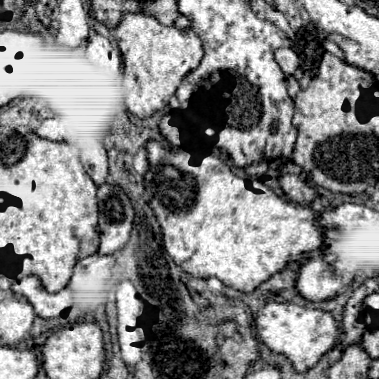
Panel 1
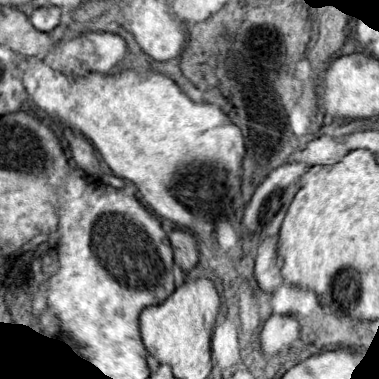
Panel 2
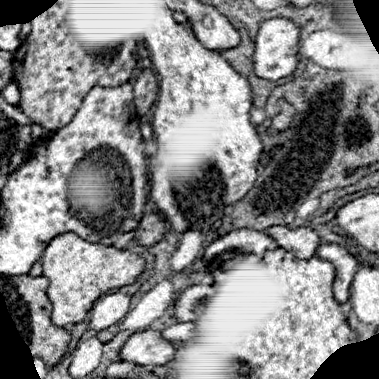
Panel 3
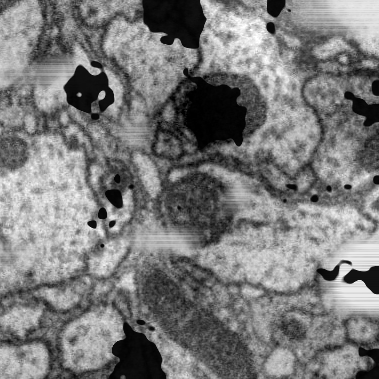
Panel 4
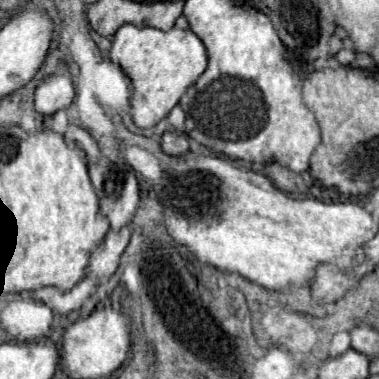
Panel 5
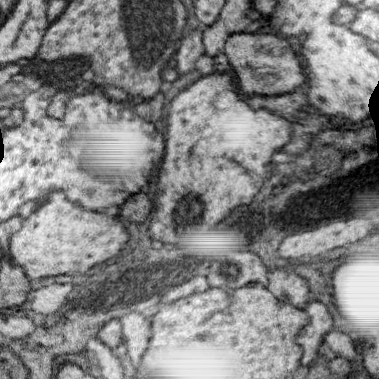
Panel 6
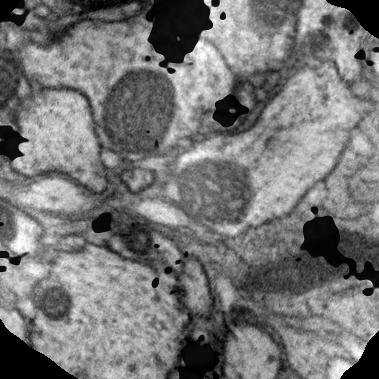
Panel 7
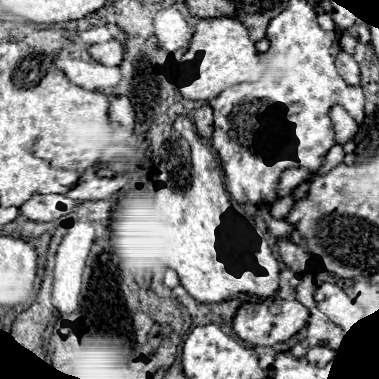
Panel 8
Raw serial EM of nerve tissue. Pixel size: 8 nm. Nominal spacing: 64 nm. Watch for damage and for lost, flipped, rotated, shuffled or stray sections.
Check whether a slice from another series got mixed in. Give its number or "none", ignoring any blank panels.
none

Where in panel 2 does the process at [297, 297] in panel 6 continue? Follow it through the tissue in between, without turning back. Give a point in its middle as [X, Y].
[325, 150]

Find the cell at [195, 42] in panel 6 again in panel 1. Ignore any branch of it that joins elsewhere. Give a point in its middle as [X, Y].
[298, 192]

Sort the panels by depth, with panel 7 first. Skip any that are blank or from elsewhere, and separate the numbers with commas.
7, 4, 5, 3, 2, 1, 8, 6

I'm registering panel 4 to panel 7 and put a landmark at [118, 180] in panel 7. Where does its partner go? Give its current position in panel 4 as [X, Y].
[155, 131]

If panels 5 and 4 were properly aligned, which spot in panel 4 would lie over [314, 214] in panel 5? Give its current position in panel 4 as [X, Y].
[312, 216]

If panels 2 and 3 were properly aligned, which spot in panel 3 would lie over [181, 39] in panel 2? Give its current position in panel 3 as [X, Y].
[293, 71]

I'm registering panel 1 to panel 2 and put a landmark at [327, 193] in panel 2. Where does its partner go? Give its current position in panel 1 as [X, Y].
[67, 224]

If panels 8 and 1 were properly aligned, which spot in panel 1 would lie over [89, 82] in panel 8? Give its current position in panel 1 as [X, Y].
[61, 137]

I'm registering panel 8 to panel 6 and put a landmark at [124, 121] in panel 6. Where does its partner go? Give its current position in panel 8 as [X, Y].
[275, 176]

